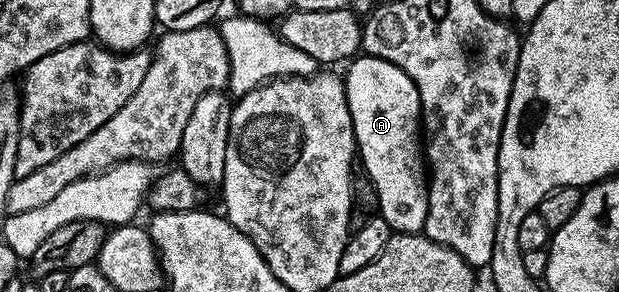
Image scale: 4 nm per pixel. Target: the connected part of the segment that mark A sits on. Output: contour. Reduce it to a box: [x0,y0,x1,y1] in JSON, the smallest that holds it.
[345,55,428,233]

